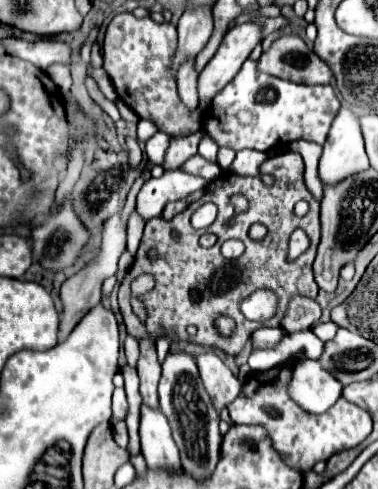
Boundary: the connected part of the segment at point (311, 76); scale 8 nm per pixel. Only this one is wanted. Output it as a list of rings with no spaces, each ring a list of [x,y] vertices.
[[[280,36],[258,58],[258,72],[298,84],[328,84],[332,70],[324,64],[300,36]]]

